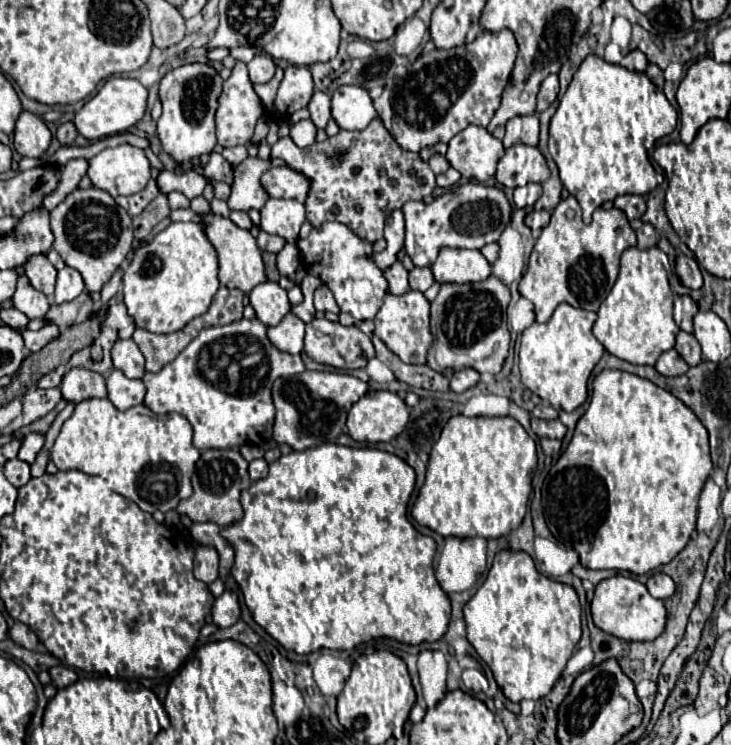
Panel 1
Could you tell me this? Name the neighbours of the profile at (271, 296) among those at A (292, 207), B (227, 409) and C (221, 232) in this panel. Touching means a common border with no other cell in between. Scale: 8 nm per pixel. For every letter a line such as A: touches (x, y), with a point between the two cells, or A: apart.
A: apart
B: touches (261, 321)
C: touches (255, 285)

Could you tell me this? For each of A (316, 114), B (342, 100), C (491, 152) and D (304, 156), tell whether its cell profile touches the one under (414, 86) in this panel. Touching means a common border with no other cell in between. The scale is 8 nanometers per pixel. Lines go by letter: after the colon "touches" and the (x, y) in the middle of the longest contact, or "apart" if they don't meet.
A: apart
B: touches (374, 108)
C: touches (465, 128)
D: touches (393, 137)

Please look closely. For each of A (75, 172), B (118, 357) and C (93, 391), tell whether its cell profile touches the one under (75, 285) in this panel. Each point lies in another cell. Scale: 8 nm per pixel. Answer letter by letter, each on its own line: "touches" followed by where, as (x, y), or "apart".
A: apart
B: apart
C: apart

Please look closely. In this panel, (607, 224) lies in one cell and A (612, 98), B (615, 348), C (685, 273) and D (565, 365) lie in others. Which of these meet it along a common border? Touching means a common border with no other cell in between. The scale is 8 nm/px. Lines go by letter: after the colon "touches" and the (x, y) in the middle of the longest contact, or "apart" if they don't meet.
A: touches (582, 210)
B: touches (617, 276)
C: apart
D: touches (571, 306)

